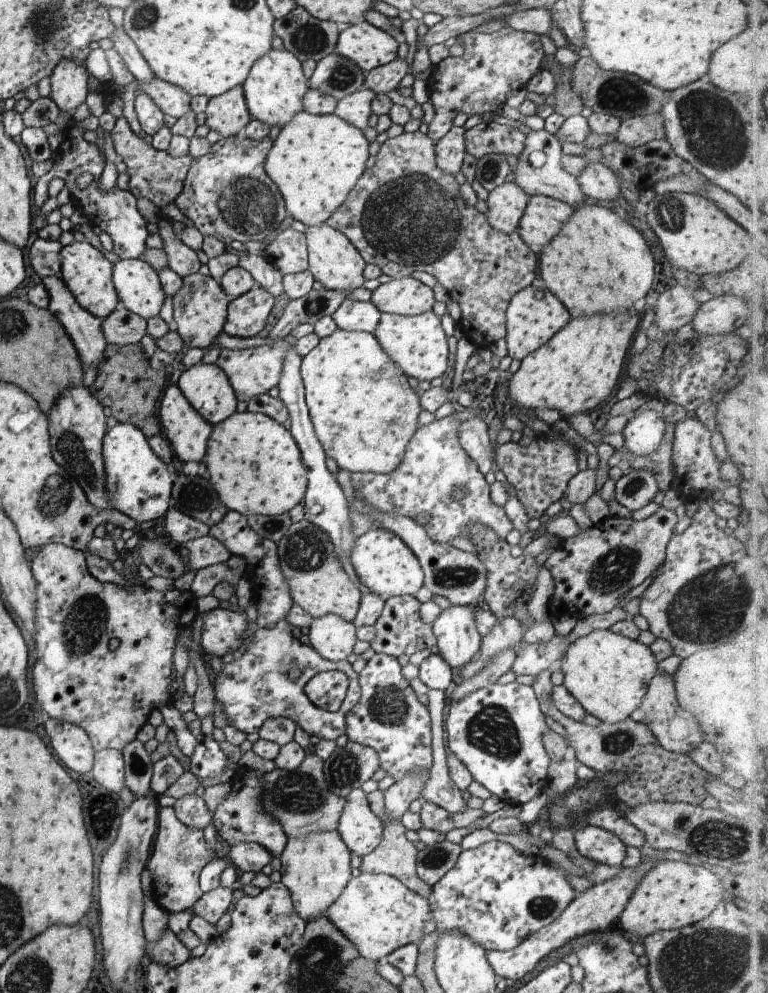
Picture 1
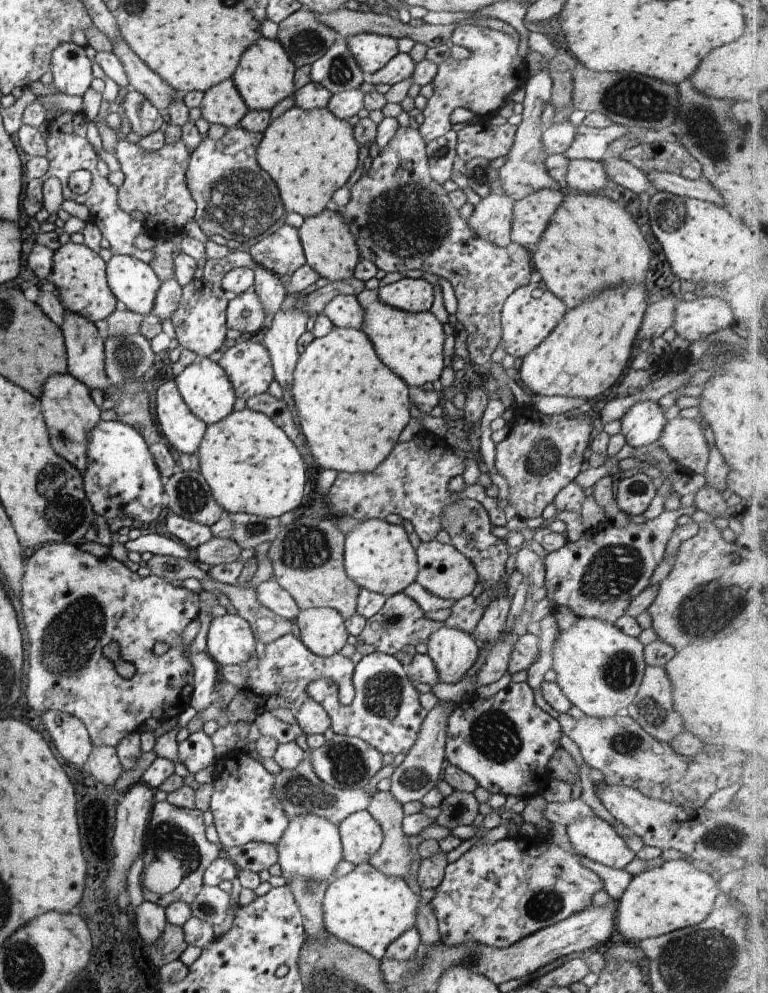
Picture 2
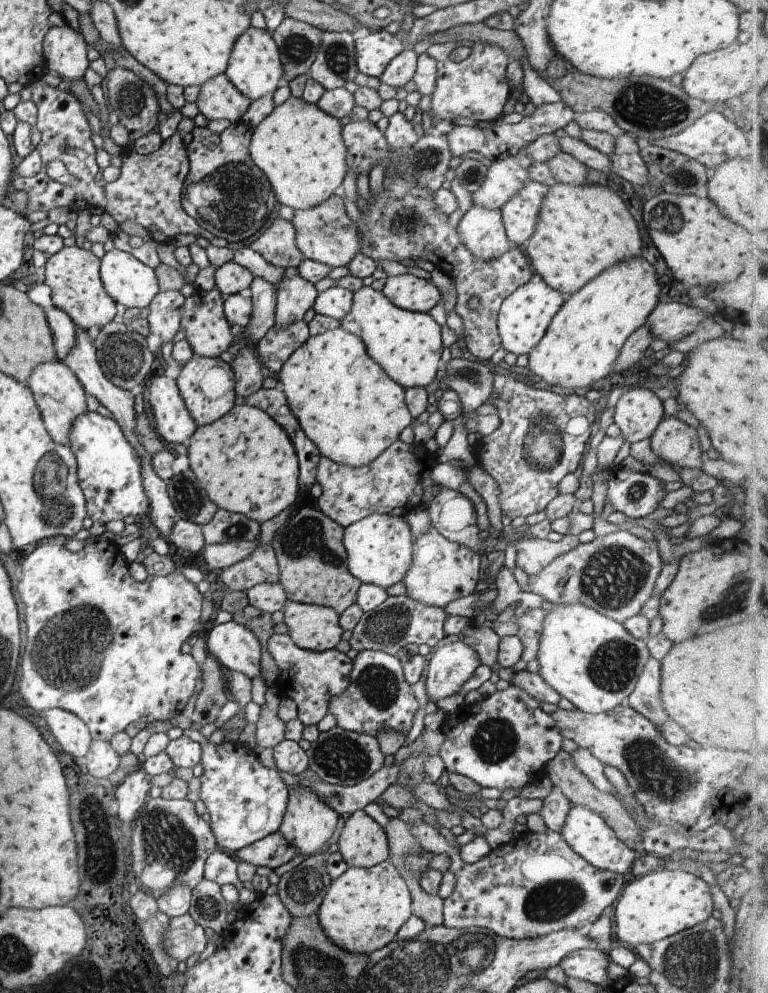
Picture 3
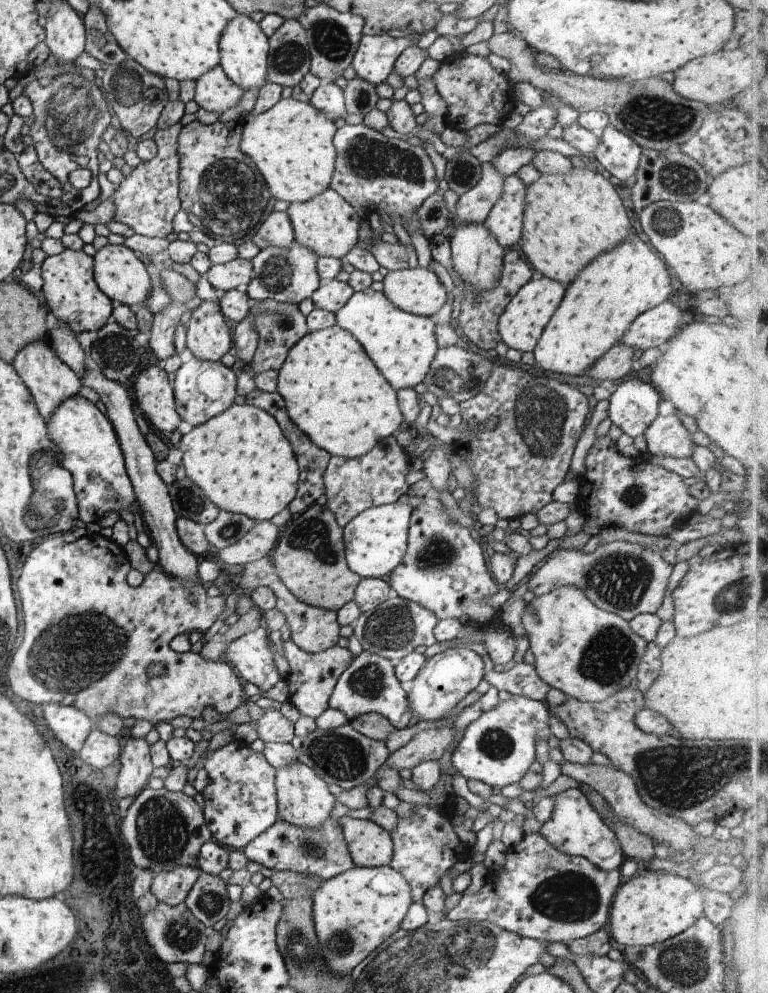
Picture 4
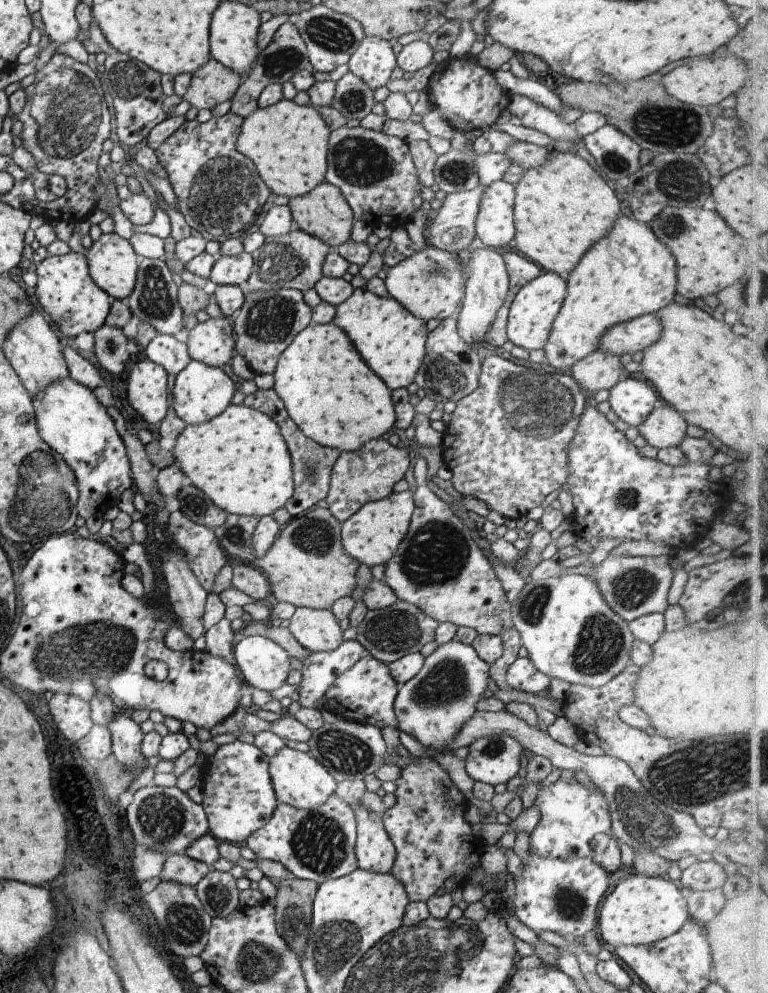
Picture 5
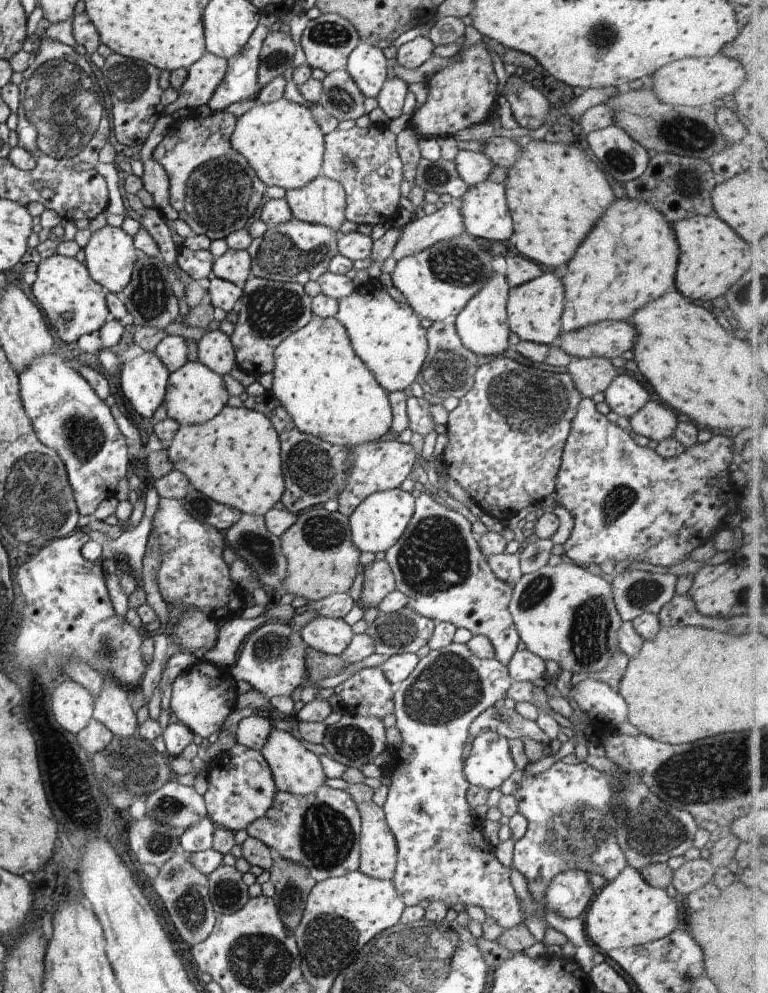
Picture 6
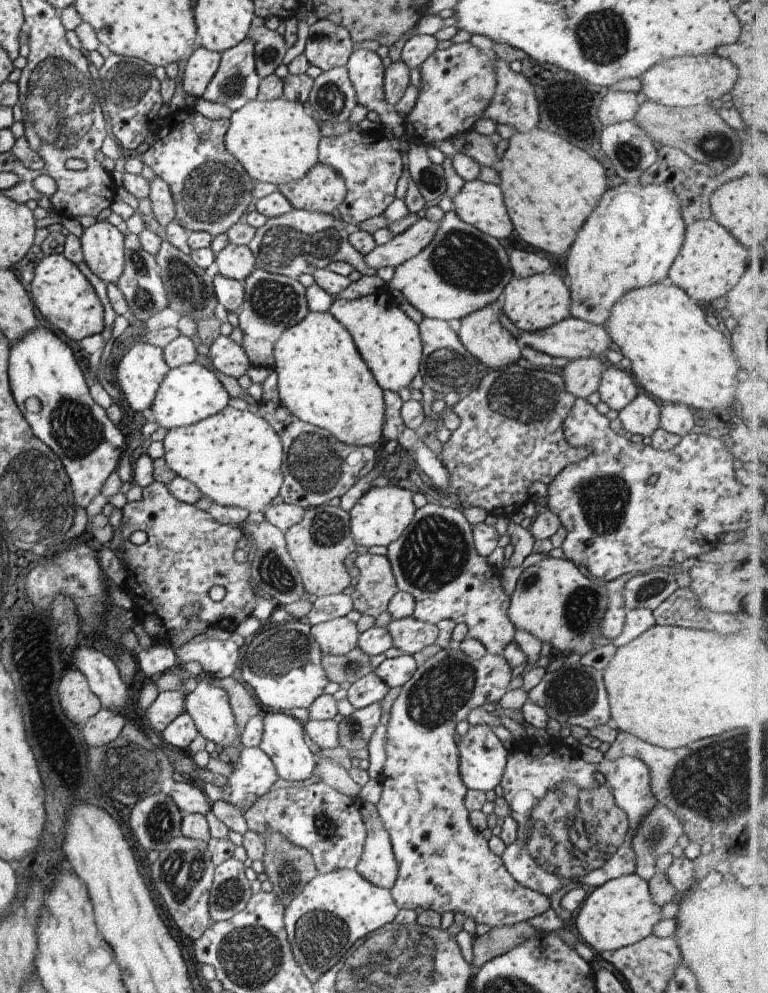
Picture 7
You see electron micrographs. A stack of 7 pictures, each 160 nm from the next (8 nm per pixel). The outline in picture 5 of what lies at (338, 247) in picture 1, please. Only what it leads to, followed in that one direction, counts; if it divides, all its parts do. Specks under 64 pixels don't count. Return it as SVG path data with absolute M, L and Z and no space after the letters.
M326 180L320 182L308 194L292 197L288 205L295 227L313 237L320 238L321 241L329 244L332 250L351 238L351 230L355 221L353 219L353 210L350 208L341 190Z

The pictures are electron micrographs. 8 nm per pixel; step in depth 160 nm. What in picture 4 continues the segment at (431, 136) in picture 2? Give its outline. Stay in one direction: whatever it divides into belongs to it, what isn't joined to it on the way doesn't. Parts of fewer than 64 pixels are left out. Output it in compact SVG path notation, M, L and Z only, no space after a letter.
M454 54L441 63L432 79L447 104L449 117L462 120L466 116L466 131L486 122L502 126L516 104L513 82L506 75L496 72L490 62L480 56Z

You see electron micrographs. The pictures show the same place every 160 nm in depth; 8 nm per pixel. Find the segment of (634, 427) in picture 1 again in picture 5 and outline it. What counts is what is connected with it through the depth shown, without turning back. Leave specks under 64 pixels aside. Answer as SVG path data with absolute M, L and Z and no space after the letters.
M626 378L609 390L608 401L619 418L637 427L654 410L658 399L657 392L646 382Z

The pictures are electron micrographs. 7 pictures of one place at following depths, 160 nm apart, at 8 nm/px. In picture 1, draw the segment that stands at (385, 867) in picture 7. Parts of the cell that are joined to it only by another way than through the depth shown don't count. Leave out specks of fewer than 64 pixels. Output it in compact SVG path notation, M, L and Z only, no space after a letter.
M361 788L352 790L346 800L337 831L348 850L363 857L379 846L386 825L373 813Z

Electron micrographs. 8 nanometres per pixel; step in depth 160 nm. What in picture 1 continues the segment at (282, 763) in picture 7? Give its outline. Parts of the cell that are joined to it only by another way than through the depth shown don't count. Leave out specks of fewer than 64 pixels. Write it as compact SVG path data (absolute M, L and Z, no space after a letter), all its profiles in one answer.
M337 830L312 831L287 840L279 858L281 881L291 894L296 912L305 922L325 914L351 879L350 854Z

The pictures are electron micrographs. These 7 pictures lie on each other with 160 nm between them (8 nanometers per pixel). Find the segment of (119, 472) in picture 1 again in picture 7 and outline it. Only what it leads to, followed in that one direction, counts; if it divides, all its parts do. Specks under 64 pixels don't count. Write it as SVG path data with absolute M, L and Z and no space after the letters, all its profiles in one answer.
M38 323L32 334L24 334L24 338L16 342L16 346L12 344L8 377L12 397L33 434L60 458L73 490L73 503L76 507L86 508L94 498L101 495L101 489L110 474L117 471L121 458L128 451L128 443L125 440L126 430L115 426L106 415L106 410L92 399L87 380L74 354L72 348L64 340L60 340L60 336Z

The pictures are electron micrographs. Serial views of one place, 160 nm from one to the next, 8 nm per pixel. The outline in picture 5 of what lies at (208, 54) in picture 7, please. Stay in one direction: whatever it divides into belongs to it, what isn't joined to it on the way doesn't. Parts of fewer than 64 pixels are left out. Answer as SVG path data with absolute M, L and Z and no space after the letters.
M210 57L192 75L187 94L182 99L198 110L212 110L214 106L231 100L241 84L242 80L236 71Z

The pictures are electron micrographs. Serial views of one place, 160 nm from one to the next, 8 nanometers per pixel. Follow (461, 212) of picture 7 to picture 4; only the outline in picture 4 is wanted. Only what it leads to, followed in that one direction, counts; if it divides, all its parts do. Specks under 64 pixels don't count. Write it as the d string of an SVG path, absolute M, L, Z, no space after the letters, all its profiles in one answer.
M508 175L504 179L501 197L483 222L504 248L514 246L520 240L526 191L527 185L518 175Z

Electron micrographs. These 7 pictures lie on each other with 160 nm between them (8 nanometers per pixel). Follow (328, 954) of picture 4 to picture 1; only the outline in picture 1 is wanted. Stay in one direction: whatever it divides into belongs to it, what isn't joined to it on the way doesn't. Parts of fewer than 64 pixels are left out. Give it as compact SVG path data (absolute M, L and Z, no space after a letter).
M361 873L359 876L352 876L344 887L342 894L326 909L325 915L351 942L358 954L368 960L377 962L387 957L394 949L405 944L419 944L423 936L437 930L429 900L410 890L395 876L384 873Z

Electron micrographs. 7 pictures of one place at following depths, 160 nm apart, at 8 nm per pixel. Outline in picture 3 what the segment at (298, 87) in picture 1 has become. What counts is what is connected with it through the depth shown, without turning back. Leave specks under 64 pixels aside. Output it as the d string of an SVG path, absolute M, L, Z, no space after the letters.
M250 25L236 39L224 73L245 97L255 101L265 94L273 94L280 86L286 84L283 78L283 65L279 58L280 53L271 33Z

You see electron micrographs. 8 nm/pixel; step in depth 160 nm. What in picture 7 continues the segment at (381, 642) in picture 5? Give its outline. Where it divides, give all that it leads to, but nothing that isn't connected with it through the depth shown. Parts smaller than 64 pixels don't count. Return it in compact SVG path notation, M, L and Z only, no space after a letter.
M409 618L393 619L385 628L392 638L392 647L414 655L427 646L434 645L439 630L436 625Z

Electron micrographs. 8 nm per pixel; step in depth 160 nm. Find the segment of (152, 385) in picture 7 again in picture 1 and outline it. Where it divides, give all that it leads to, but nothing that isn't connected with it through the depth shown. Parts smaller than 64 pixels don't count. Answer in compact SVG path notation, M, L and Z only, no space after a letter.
M177 385L165 387L160 406L160 420L158 421L161 423L162 433L171 444L175 456L185 463L200 463L206 454L207 442L213 431L213 425L204 420L204 417L192 408Z

